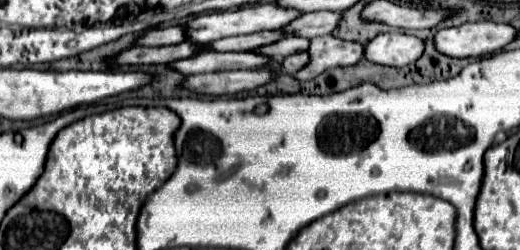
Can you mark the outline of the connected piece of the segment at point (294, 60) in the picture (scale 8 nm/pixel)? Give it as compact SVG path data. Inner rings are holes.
M297 53L297 55L289 55L283 61L283 71L289 75L295 75L301 67L305 67L309 63L309 55L307 53Z

